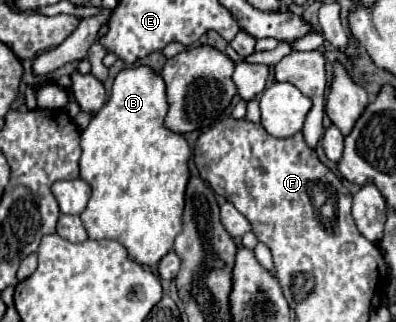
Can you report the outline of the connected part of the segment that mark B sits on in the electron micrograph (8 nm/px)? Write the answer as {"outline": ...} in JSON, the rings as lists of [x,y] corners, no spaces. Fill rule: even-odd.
{"outline":[[[139,65],[135,69],[123,69],[115,77],[109,101],[91,119],[89,127],[81,133],[81,149],[83,149],[81,161],[79,161],[81,179],[85,179],[93,189],[89,203],[87,203],[85,211],[81,213],[81,221],[83,221],[83,225],[85,225],[85,229],[87,229],[91,239],[115,239],[115,241],[119,241],[129,251],[129,257],[139,261],[141,265],[155,265],[163,255],[167,255],[171,251],[173,239],[181,231],[181,215],[183,215],[183,205],[185,205],[185,187],[189,183],[189,165],[187,163],[189,163],[189,157],[191,157],[191,149],[189,149],[189,145],[187,145],[183,135],[173,133],[171,129],[165,127],[165,115],[167,115],[167,101],[165,101],[165,81],[163,81],[163,77],[159,73],[155,73],[151,67],[147,67],[147,65]]]}

